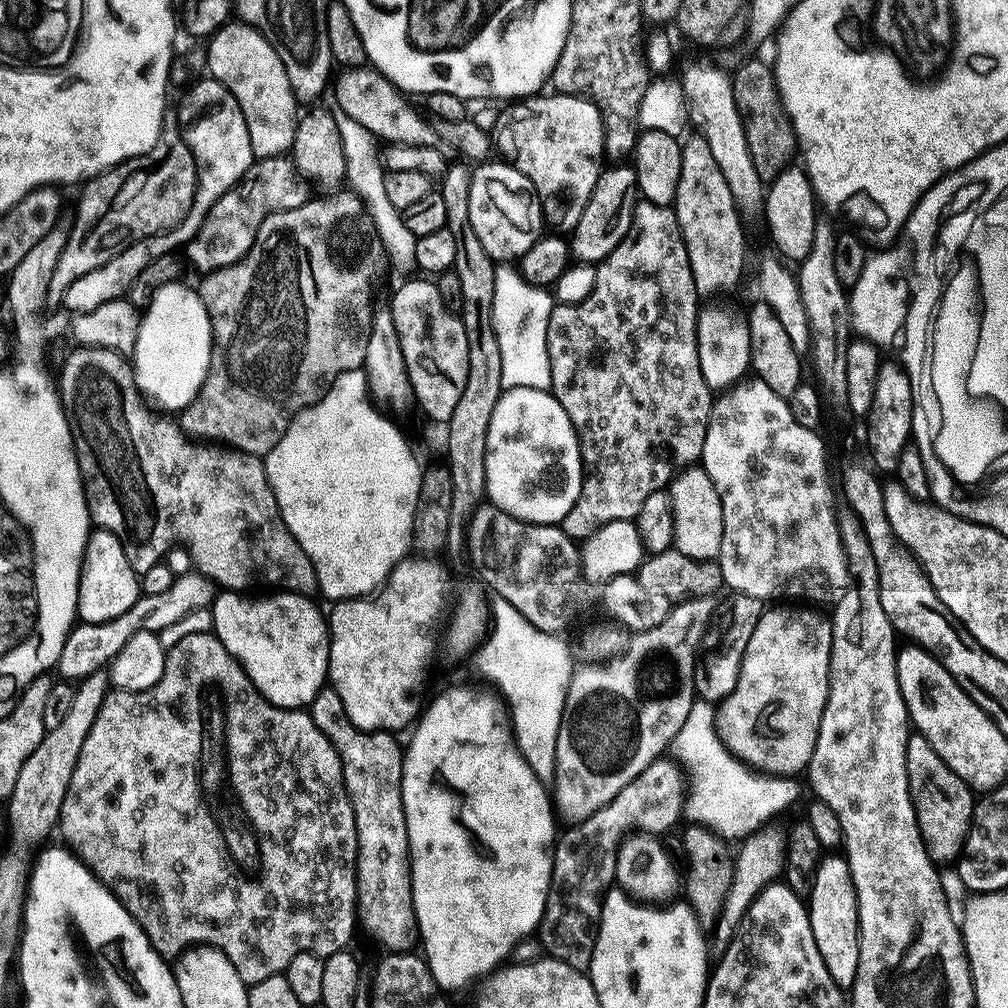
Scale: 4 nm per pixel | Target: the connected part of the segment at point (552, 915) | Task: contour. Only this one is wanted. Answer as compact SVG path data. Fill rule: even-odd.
M661 758L634 778L606 806L590 818L573 824L552 849L552 881L544 913L540 919L538 939L543 951L553 960L566 962L575 972L587 973L592 965L596 930L600 927L600 907L604 893L616 879L616 855L629 834L661 834L678 820L676 780L667 772L669 761Z

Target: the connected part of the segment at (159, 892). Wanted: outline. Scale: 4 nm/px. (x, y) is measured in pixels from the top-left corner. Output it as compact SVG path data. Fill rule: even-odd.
M209 631L190 633L182 638L174 647L167 649L162 678L158 678L154 686L145 692L109 691L94 718L94 724L90 726L90 732L86 734L86 740L82 742L58 821L59 831L65 832L63 843L73 856L108 885L122 907L136 919L158 955L175 958L189 946L220 948L226 958L230 958L234 970L238 970L238 978L249 986L262 982L262 978L283 974L294 954L312 952L323 958L345 951L349 947L352 926L354 928L358 922L354 810L344 785L340 756L330 738L314 726L307 711L283 708L276 712L276 772L272 772L272 756L260 756L260 764L248 764L248 760L225 759L224 752L220 752L224 736L228 736L228 740L232 740L232 736L236 736L236 740L244 740L244 748L248 748L248 740L256 740L256 724L264 724L264 716L256 716L256 708L264 708L264 704L256 704L258 691L245 677L243 666L228 653L226 646L222 646L219 636ZM272 776L276 776L276 788L242 788L238 785L241 780L272 780Z

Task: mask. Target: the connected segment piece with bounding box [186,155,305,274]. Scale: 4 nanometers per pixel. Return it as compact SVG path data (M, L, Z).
M287 155L266 156L257 159L246 170L246 174L206 214L200 229L194 234L194 238L188 241L186 253L188 260L200 271L200 274L216 272L220 268L243 258L254 246L254 238L260 229L260 223L270 214L290 210L294 206L302 206L305 197L292 196L292 187L298 179L298 171L295 164Z

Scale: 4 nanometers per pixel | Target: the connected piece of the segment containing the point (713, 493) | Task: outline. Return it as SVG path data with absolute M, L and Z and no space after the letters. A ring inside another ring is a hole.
M689 466L680 469L672 477L666 491L672 497L672 543L675 551L695 560L716 560L722 546L722 502L704 467Z

